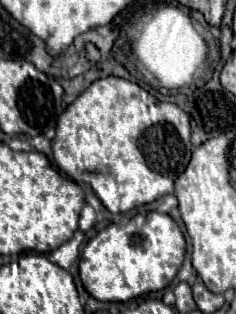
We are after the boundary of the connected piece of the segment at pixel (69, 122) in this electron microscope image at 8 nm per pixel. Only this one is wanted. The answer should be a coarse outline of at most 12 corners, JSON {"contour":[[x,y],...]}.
{"contour":[[92,82],[54,162],[112,212],[174,192],[190,120],[134,82]]}

